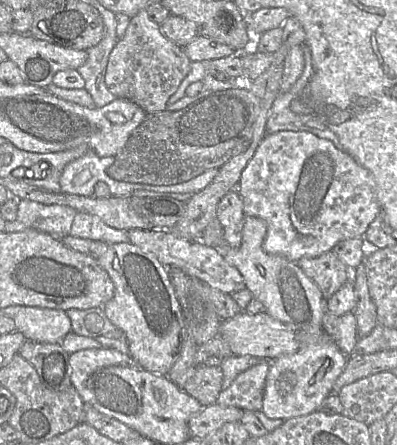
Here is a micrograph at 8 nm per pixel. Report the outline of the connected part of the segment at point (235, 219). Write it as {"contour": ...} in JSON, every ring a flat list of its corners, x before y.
{"contour":[[234,188,227,192,219,201,216,217,224,229,224,240,231,248,238,248,242,242,244,226,243,201]]}

